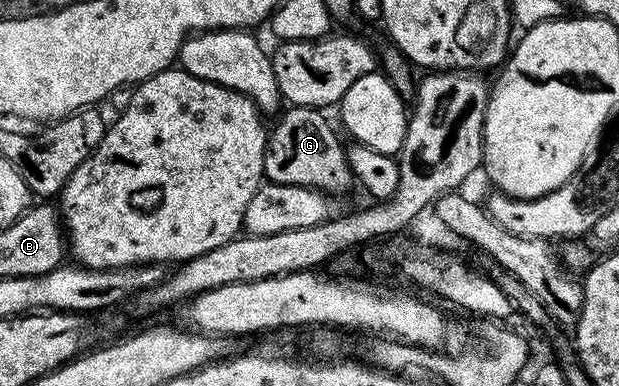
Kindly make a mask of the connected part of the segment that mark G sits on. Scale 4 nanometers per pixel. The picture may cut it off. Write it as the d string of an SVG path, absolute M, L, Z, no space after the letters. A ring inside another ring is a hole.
M295 105L286 108L276 118L277 126L268 130L265 142L265 177L272 184L319 189L326 195L341 193L348 185L354 184L353 173L345 157L346 146L341 145L325 115L322 110Z

